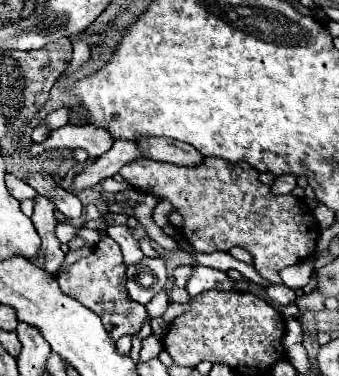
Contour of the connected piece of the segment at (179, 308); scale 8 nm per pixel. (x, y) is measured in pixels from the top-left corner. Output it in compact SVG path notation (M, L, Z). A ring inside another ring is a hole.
M170 303L168 305L168 309L164 311L164 315L160 317L164 323L170 323L174 317L178 317L178 315L182 315L184 311L188 309L188 305L178 305L178 303Z

